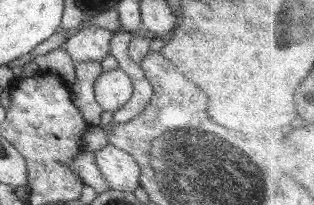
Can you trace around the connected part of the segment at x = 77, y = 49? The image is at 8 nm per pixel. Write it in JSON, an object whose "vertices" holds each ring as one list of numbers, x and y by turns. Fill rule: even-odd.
{"vertices":[[95,25,79,30,63,44,74,61,99,61,109,54,113,31]]}

